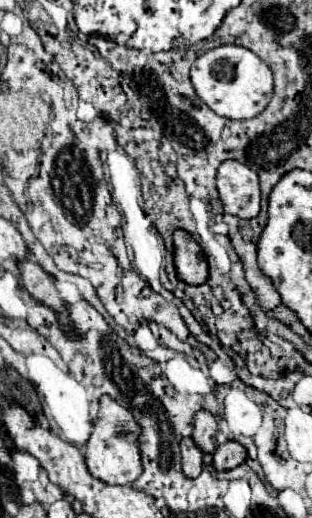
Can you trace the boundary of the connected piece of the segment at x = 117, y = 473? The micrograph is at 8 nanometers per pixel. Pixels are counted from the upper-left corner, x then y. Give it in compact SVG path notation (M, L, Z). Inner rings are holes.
M102 395L98 419L94 423L94 433L86 443L86 465L90 473L108 485L134 483L142 475L140 435L142 435L142 427L132 415L132 411L118 405L112 397Z

